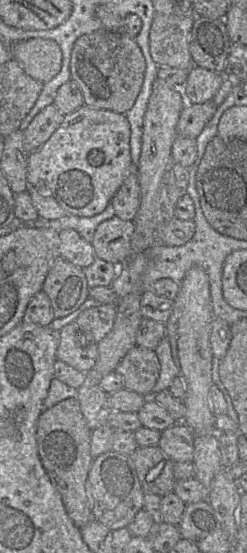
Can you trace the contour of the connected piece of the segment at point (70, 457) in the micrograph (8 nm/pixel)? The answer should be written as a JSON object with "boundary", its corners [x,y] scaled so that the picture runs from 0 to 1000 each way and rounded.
{"boundary":[[[279,718],[178,740],[150,761],[146,794],[166,837],[235,886],[263,922],[316,953],[377,939],[368,902],[348,886],[348,868],[368,837],[368,776],[332,749],[312,718]]]}

